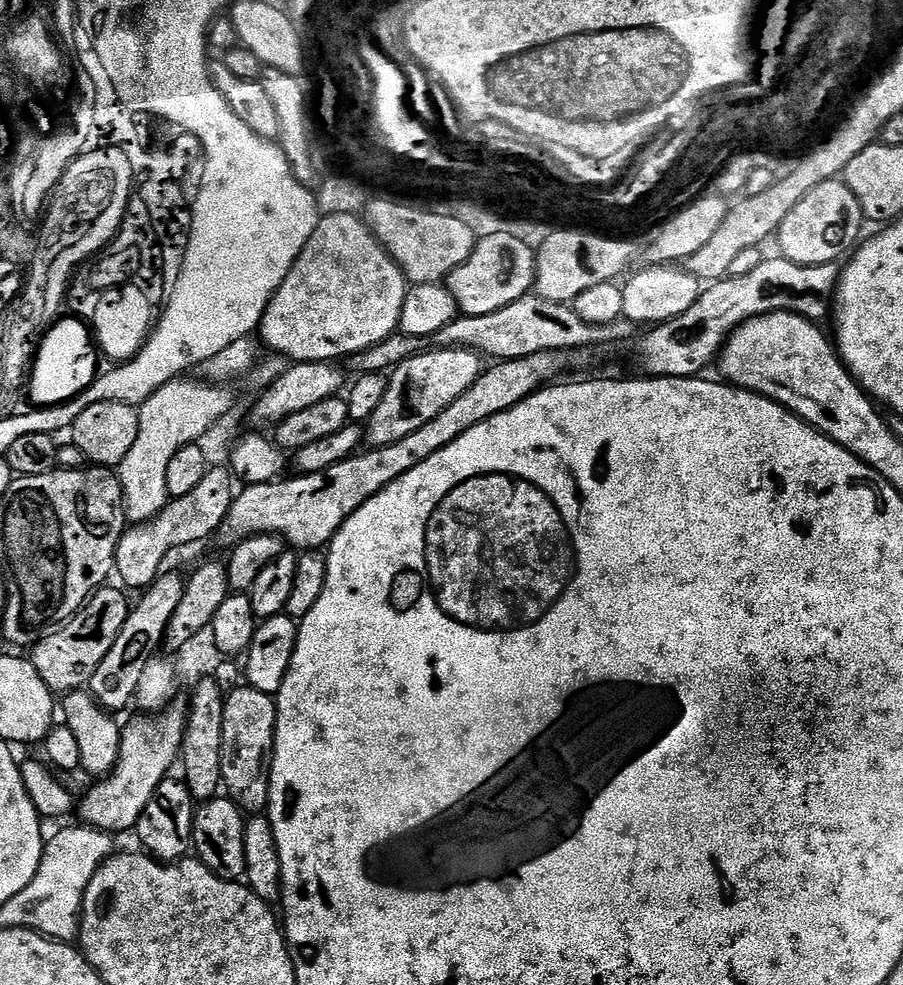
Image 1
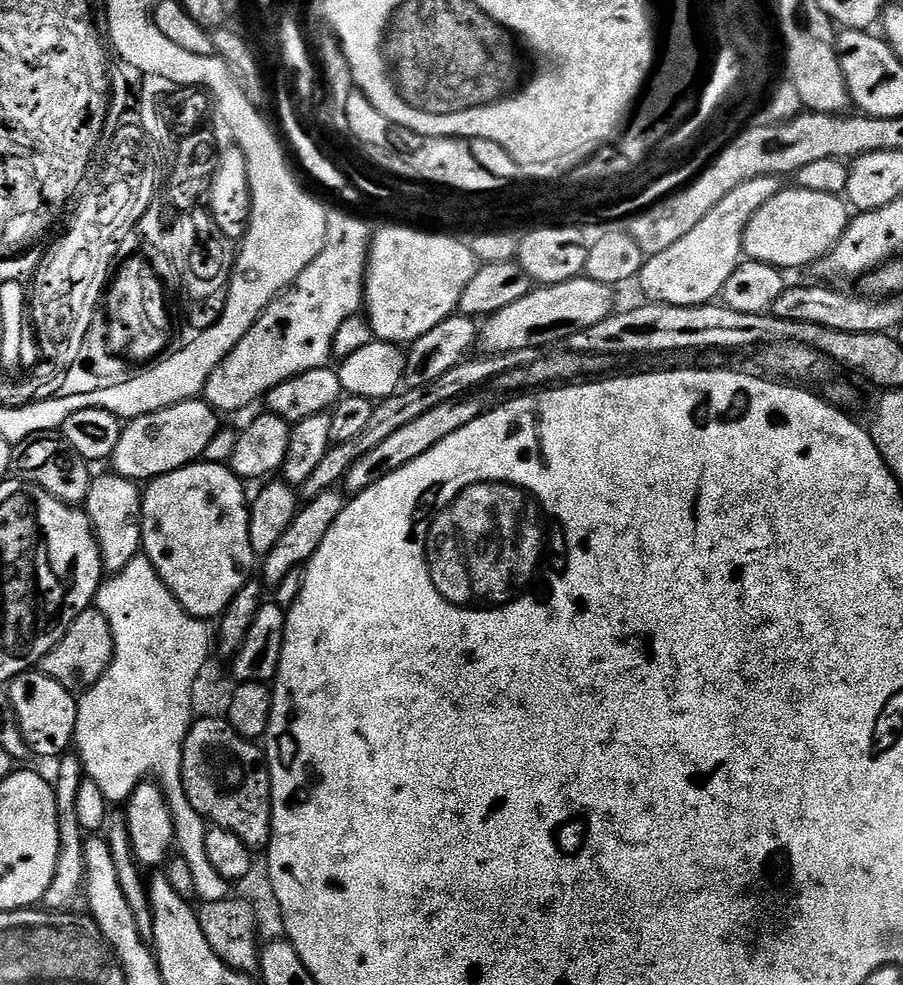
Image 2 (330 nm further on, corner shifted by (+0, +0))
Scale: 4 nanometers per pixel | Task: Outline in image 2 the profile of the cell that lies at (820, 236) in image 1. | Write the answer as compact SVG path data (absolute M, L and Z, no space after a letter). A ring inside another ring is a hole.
M795 186L785 187L777 196L770 198L744 231L743 255L750 260L757 260L763 264L769 264L781 270L788 268L804 268L815 265L817 260L821 260L832 247L842 238L842 234L848 228L850 219L850 208L839 196L830 194L814 194L814 190L802 190Z

